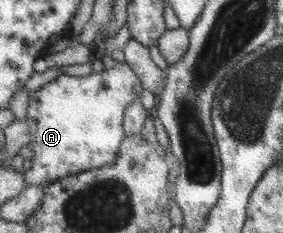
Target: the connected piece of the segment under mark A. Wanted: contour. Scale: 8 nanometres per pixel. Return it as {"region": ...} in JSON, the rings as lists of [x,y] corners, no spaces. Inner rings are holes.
{"region":[[[109,54],[102,56],[103,71],[87,76],[60,74],[41,88],[29,91],[25,120],[33,152],[31,168],[23,171],[25,185],[53,183],[69,174],[111,165],[125,136],[122,131],[124,110],[140,100],[142,84],[133,70]]]}

